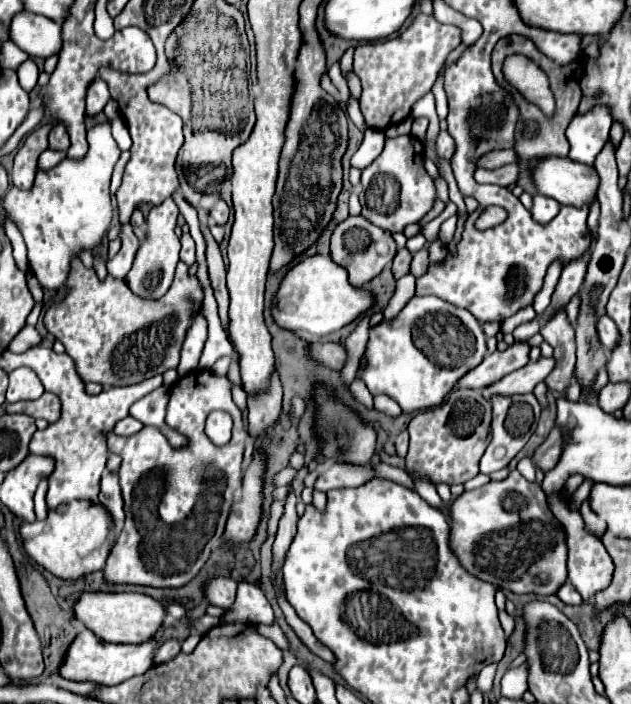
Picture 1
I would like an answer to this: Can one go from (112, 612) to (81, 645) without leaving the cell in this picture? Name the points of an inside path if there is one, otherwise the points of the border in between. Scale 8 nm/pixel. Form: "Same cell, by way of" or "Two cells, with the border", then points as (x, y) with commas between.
Two cells, with the border (81, 627), (90, 629), (93, 633), (97, 634), (97, 637), (114, 644), (141, 644), (152, 641), (154, 638), (159, 638)

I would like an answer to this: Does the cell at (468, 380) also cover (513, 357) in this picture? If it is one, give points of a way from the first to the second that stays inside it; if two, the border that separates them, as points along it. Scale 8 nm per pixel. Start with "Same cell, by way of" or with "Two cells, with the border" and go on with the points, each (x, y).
Same cell, by way of (490, 372)

